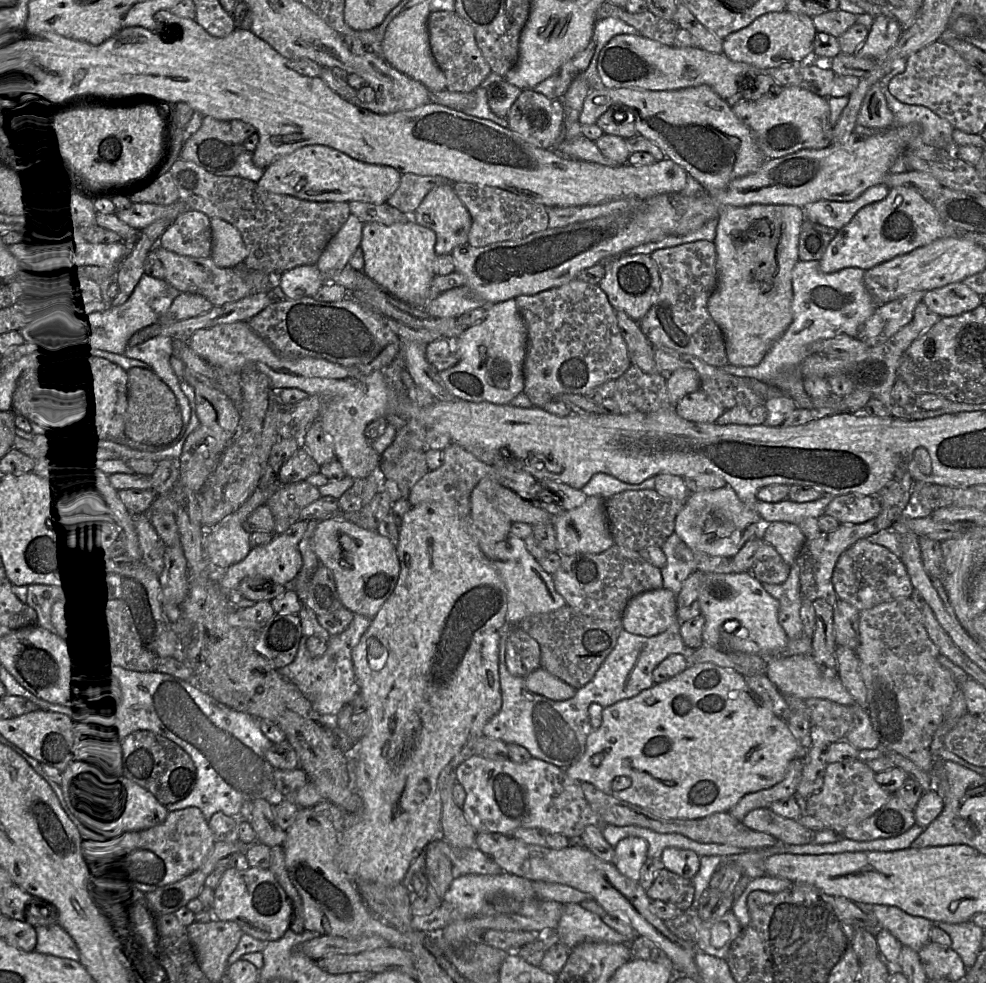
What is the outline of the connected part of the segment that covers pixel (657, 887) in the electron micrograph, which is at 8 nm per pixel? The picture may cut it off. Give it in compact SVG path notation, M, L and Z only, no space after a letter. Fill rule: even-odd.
M663 867L657 872L653 884L645 892L651 901L661 900L685 912L693 902L695 889L691 880Z

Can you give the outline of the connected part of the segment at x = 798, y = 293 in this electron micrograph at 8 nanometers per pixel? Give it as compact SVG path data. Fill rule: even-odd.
M798 261L792 270L792 313L793 320L784 334L771 346L765 357L755 366L735 366L730 363L719 367L722 371L741 378L754 378L770 382L780 372L795 370L811 353L811 344L822 339L830 339L845 334L857 338L861 326L872 316L879 306L868 292L864 284L864 269L850 267L832 273L823 273L819 269L819 261Z

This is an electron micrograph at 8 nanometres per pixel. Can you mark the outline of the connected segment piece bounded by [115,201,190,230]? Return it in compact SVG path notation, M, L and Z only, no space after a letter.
M181 201L170 205L151 203L132 203L131 207L115 212L115 215L124 223L142 230L158 220L168 220L171 224L185 210L188 209Z

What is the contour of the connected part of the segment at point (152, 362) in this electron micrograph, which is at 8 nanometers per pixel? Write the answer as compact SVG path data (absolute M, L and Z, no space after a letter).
M158 335L135 345L127 342L122 355L144 362L170 388L174 396L175 393L178 395L183 408L183 424L185 425L189 421L191 409L186 396L181 391L180 381L170 366L172 341L170 337Z

